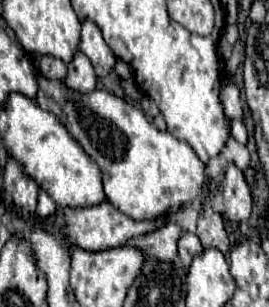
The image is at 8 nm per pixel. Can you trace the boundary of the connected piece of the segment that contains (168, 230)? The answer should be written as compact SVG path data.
M173 220L165 222L161 228L131 238L127 242L127 246L139 248L147 258L157 258L157 260L165 260L165 262L173 262L177 258L177 240L181 236L181 226Z

